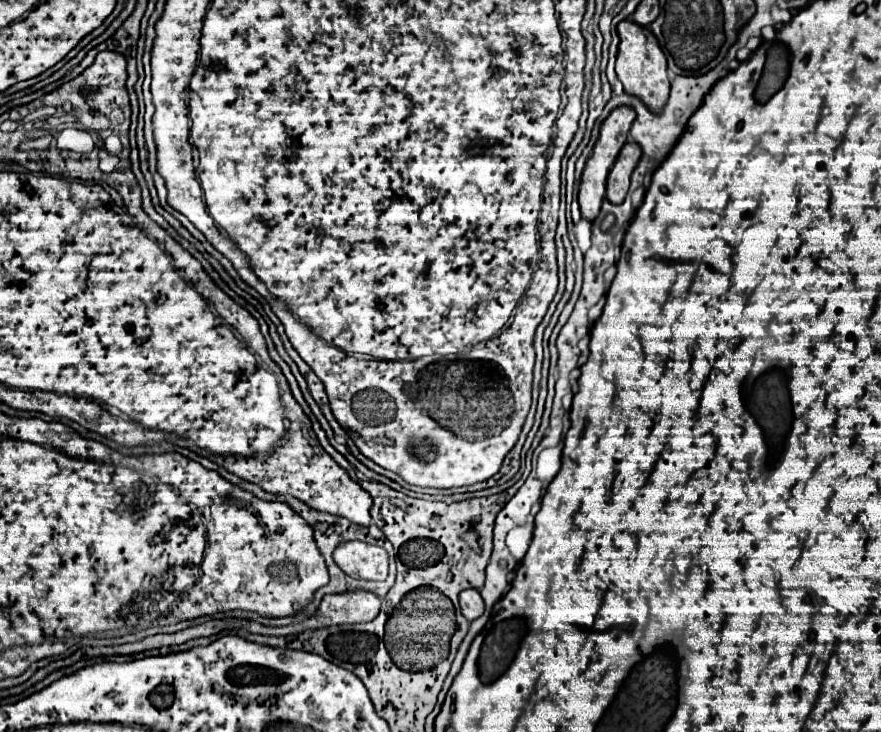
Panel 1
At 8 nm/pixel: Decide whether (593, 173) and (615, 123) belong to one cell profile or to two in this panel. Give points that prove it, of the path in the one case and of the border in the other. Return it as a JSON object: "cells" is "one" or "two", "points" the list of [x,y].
{"cells":"one","points":[[609,148]]}

